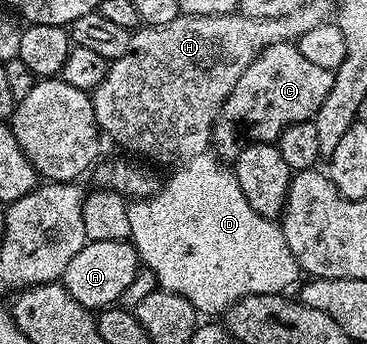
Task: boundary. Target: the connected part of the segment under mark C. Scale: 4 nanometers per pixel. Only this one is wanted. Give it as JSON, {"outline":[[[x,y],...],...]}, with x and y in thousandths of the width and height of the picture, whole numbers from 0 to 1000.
{"outline":[[[807,125],[741,128],[703,157],[684,192],[673,192],[662,227],[640,238],[640,262],[629,262],[613,288],[602,334],[580,363],[578,416],[589,451],[613,471],[643,468],[662,427],[654,372],[676,360],[689,360],[692,410],[744,413],[766,392],[766,381],[796,360],[850,352],[869,308],[891,297],[891,273],[902,273],[905,247],[907,209],[837,180]]]}

